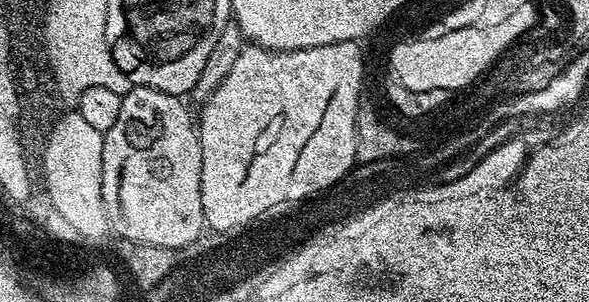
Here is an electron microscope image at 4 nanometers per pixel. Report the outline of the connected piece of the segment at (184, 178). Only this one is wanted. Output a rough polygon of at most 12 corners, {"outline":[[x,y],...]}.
{"outline":[[131,87],[103,135],[115,237],[206,228],[202,138],[181,96]]}

